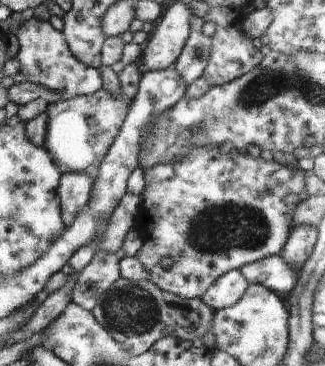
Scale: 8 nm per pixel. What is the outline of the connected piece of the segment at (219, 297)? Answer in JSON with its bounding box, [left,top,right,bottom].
[200,270,249,311]

